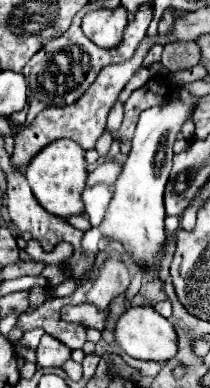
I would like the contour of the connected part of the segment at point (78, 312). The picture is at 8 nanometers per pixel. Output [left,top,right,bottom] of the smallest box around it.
[62,304,108,330]

